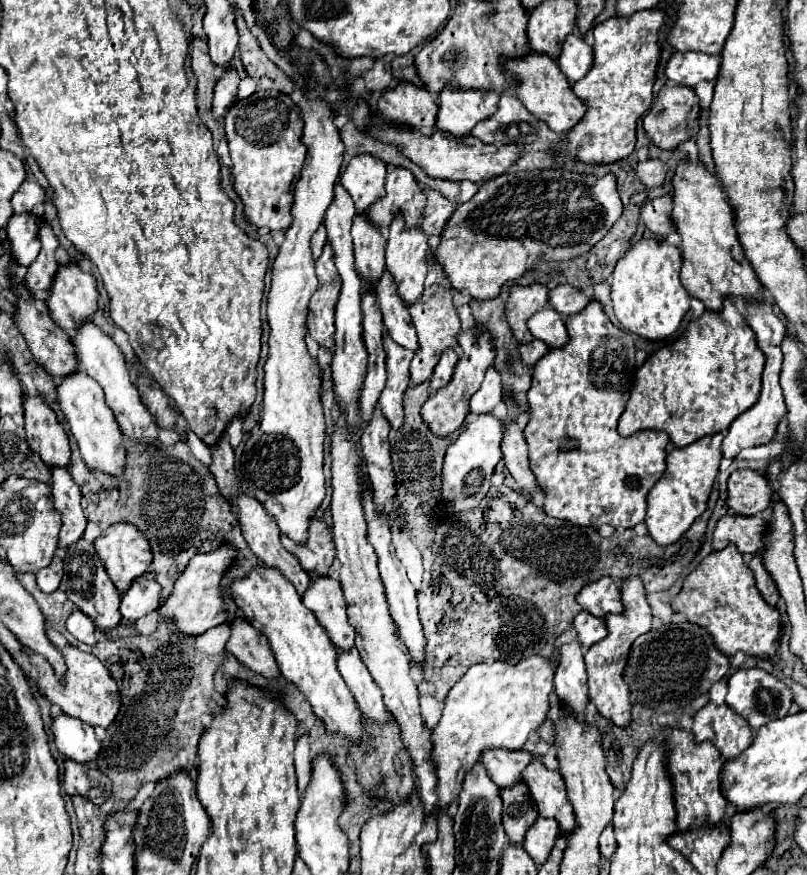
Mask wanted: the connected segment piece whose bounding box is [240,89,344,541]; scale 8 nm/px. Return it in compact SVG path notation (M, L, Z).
M320 89L310 93L302 103L304 135L302 143L308 147L302 177L294 187L292 225L284 235L284 243L272 265L272 287L268 293L268 323L270 323L270 353L264 365L264 417L260 421L260 435L256 443L242 455L240 473L242 487L256 497L264 509L276 519L280 531L292 541L304 541L308 521L322 503L324 487L324 437L326 421L320 403L322 371L318 359L306 349L306 321L308 301L318 287L314 273L314 259L310 251L310 237L320 227L328 205L334 199L334 183L340 175L344 143L332 123L332 109L318 99Z

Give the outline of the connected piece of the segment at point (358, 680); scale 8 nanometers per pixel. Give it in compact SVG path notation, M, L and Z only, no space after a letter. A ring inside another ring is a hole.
M352 647L348 653L338 653L338 671L352 691L358 709L366 717L376 719L380 725L388 723L390 713L384 707L380 687L372 681L366 665L360 661L360 653L356 653L356 647Z

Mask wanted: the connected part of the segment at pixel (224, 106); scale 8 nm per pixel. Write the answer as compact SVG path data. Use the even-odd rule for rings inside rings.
M226 71L216 87L214 87L214 105L212 105L212 117L218 121L226 115L226 111L232 107L236 101L236 91L238 91L238 73L236 71Z

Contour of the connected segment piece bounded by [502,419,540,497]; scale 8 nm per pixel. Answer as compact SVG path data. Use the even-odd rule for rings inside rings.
M504 419L504 441L502 441L502 455L508 471L516 479L518 487L524 495L532 497L532 491L540 489L532 471L528 469L528 447L524 435L514 419Z

